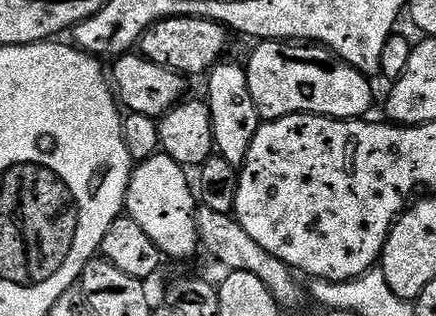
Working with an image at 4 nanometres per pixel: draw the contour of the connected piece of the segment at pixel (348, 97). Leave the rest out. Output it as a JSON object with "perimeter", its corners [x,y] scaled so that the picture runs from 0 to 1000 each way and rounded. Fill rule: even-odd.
{"perimeter":[[[601,127],[576,146],[560,231],[599,383],[677,354],[812,380],[833,370],[853,329],[851,250],[752,152],[667,127]]]}

